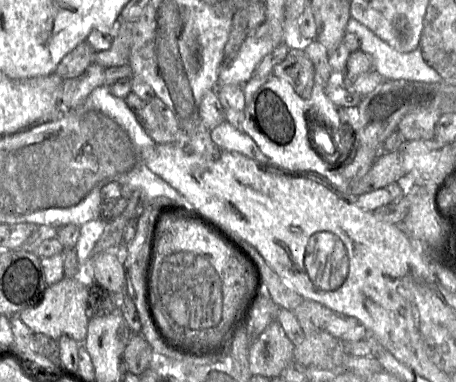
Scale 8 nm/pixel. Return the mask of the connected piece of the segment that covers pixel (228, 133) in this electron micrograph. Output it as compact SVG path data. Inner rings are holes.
M226 120L210 131L210 137L222 151L240 153L261 166L273 166L250 136Z

